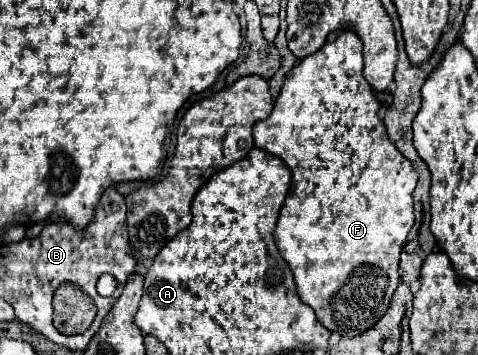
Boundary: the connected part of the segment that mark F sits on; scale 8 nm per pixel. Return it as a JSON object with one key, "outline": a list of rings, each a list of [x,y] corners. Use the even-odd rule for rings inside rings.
{"outline":[[[332,31],[326,39],[326,43],[322,45],[320,51],[316,51],[314,55],[304,57],[298,65],[294,65],[284,81],[284,87],[278,95],[278,101],[274,105],[274,111],[270,113],[270,117],[266,121],[260,121],[254,125],[254,145],[280,157],[292,171],[292,189],[290,195],[286,197],[284,207],[280,209],[280,217],[278,217],[278,225],[274,231],[274,241],[280,249],[280,255],[288,261],[296,285],[298,285],[298,293],[300,299],[310,305],[318,317],[318,321],[330,329],[340,333],[342,337],[356,337],[364,331],[368,331],[370,327],[376,325],[376,321],[386,313],[392,293],[398,287],[400,279],[398,279],[398,261],[400,261],[400,249],[414,225],[414,201],[412,201],[412,191],[416,187],[418,181],[418,173],[414,171],[412,163],[396,149],[396,145],[390,141],[384,123],[378,117],[378,109],[380,103],[374,97],[372,87],[368,85],[368,81],[362,75],[362,41],[354,31]]]}

